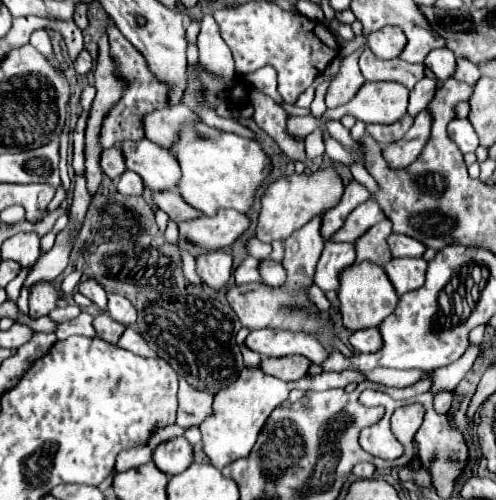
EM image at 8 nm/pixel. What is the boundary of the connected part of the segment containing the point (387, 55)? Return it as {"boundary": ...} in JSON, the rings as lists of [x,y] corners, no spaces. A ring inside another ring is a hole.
{"boundary":[[[384,26],[384,28],[380,28],[380,30],[376,30],[368,36],[370,50],[378,58],[384,58],[384,60],[398,58],[402,54],[406,42],[408,40],[406,40],[404,32],[398,26]]]}

